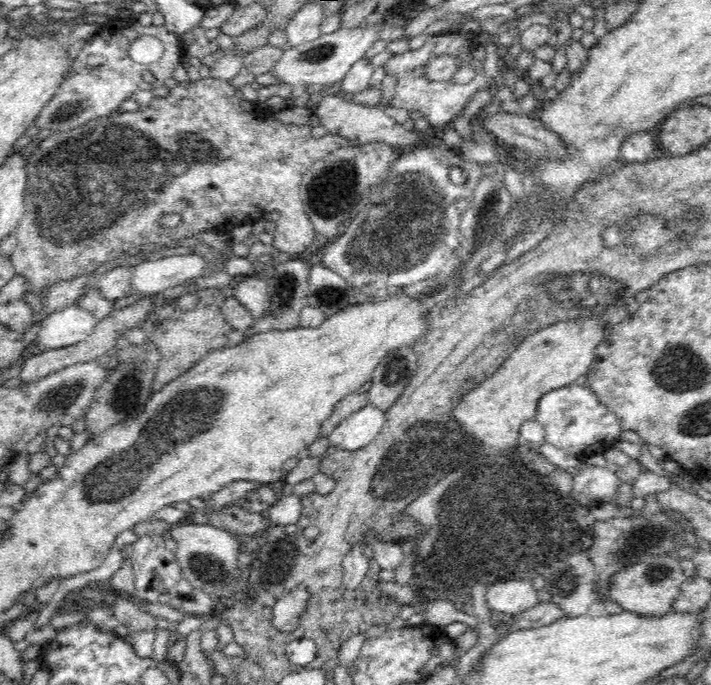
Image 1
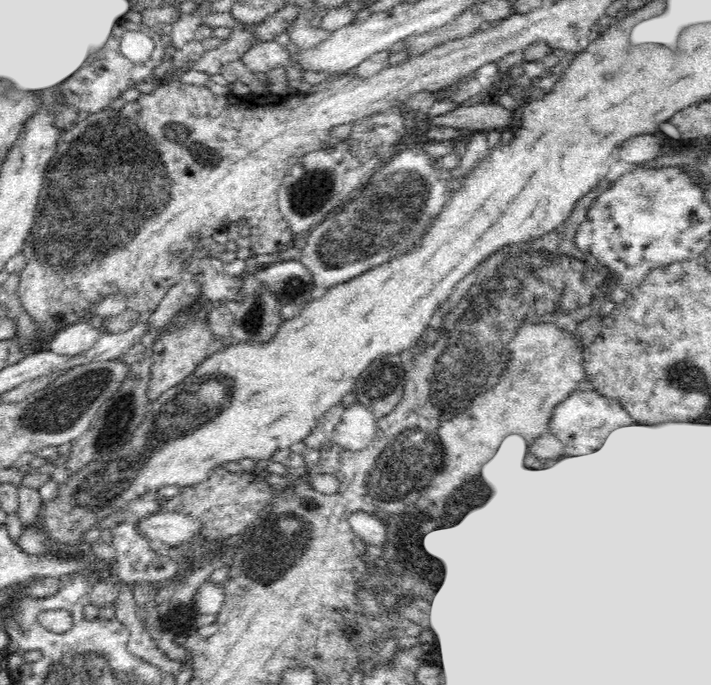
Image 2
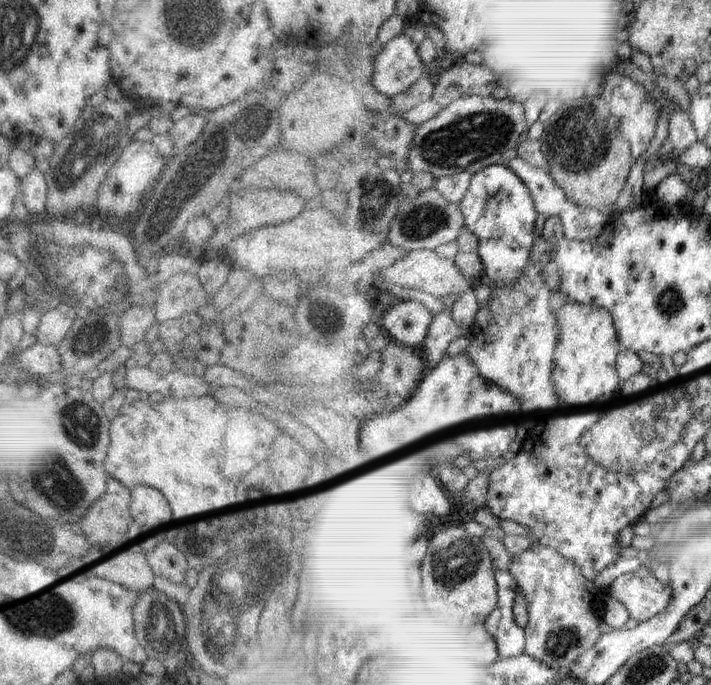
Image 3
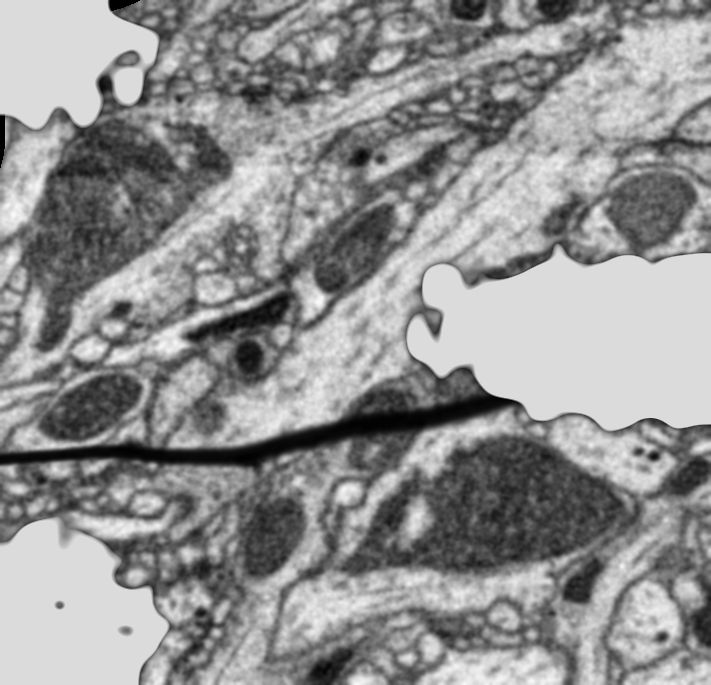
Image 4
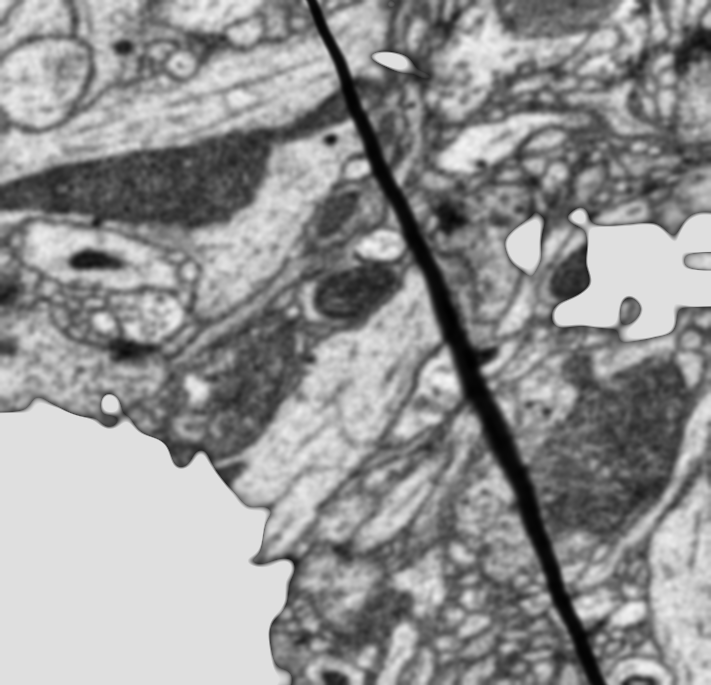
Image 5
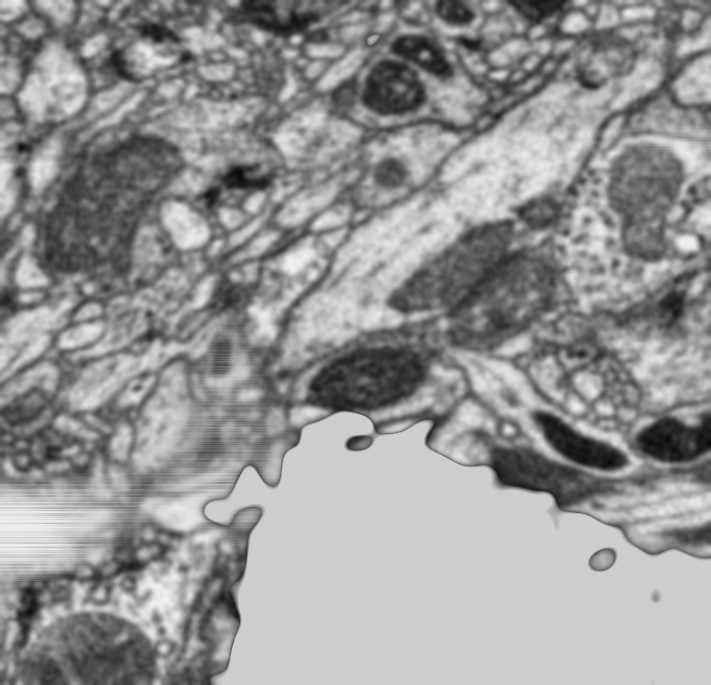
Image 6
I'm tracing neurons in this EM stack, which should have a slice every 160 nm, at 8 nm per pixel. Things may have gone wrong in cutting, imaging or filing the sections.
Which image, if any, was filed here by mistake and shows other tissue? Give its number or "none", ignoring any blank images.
3

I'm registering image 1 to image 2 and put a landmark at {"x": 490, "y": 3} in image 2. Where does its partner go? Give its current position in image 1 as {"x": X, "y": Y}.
{"x": 478, "y": 0}

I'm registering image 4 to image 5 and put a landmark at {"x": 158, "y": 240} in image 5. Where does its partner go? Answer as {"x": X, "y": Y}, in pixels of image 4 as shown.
{"x": 543, "y": 448}

